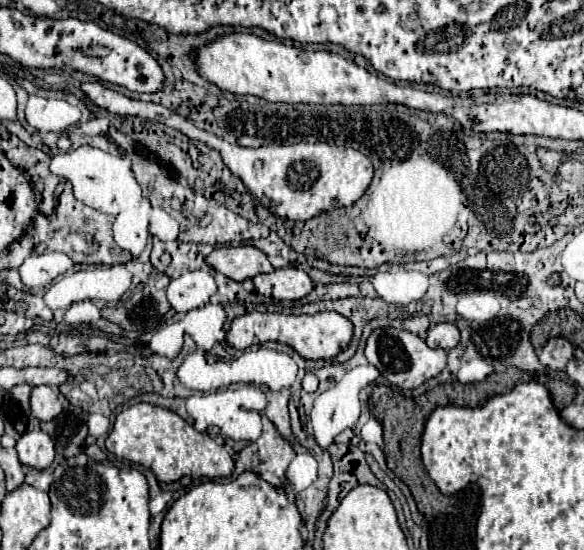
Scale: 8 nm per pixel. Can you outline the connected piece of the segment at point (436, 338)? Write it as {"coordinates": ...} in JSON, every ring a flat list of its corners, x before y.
{"coordinates":[[437,323,427,331,427,345,441,347,445,351,453,349,459,343,459,329,455,323]]}

